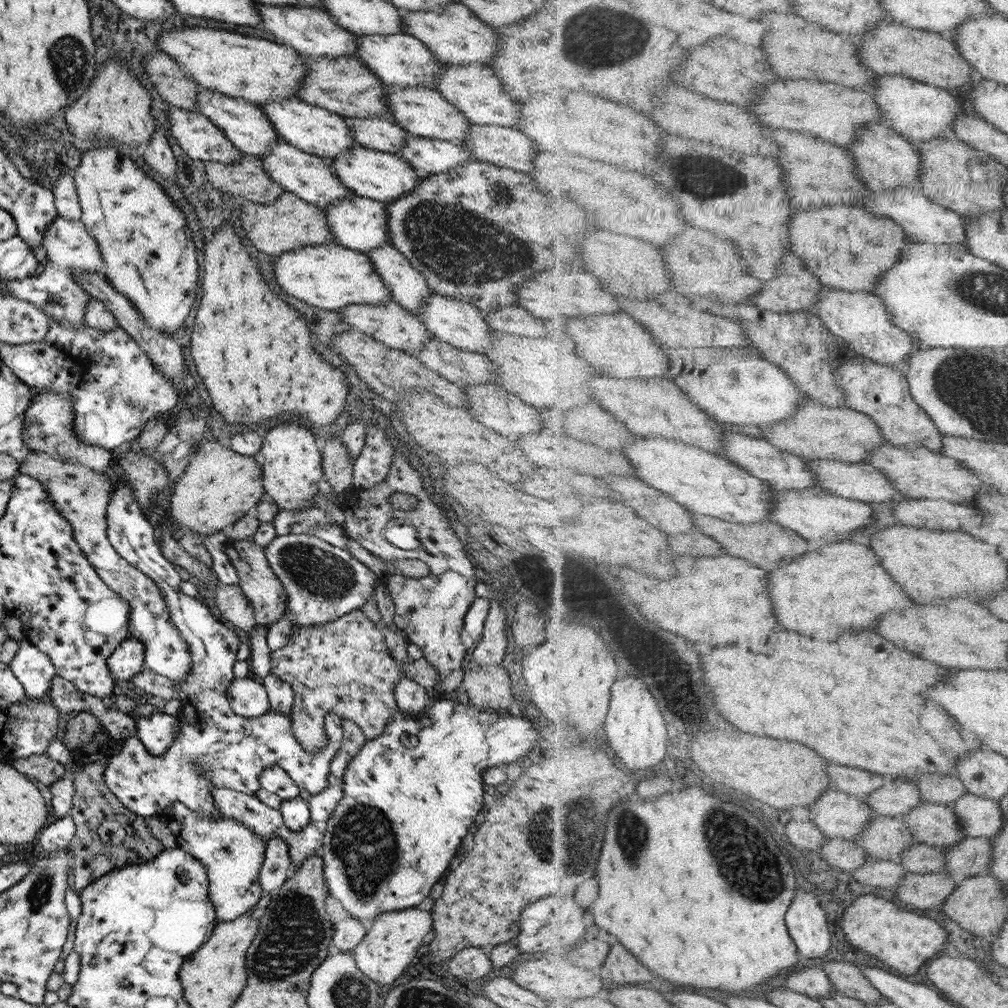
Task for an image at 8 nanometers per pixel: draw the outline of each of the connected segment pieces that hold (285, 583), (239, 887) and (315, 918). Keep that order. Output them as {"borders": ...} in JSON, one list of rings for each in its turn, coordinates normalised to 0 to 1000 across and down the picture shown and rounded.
{"borders":[[[[282,530],[273,531],[273,534],[262,542],[262,551],[271,569],[279,577],[279,583],[283,587],[283,608],[279,614],[272,619],[264,621],[264,638],[268,647],[281,643],[287,637],[290,623],[303,623],[311,619],[322,619],[328,615],[334,615],[336,611],[342,611],[349,605],[356,605],[358,601],[370,594],[372,584],[372,569],[370,569],[360,559],[350,554],[343,545],[334,544],[313,531]]],[[[176,795],[165,800],[159,810],[169,817],[176,841],[183,843],[202,859],[206,892],[212,899],[215,915],[228,914],[249,904],[260,887],[260,881],[255,875],[264,840],[260,829],[221,809],[212,813],[198,811]]],[[[317,847],[307,848],[293,863],[288,863],[285,873],[273,883],[273,887],[269,888],[261,908],[256,912],[254,929],[245,939],[242,950],[241,957],[245,960],[245,964],[255,966],[255,970],[259,970],[259,972],[279,972],[289,966],[301,966],[301,972],[307,972],[309,964],[323,949],[323,940],[329,930],[329,918],[326,916],[320,900],[321,883],[322,876]]]]}

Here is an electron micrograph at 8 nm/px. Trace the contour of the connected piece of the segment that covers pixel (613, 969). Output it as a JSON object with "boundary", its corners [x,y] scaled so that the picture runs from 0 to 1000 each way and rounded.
{"boundary":[[[614,933],[606,938],[604,948],[593,960],[596,972],[618,978],[627,975],[640,975],[652,969]]]}

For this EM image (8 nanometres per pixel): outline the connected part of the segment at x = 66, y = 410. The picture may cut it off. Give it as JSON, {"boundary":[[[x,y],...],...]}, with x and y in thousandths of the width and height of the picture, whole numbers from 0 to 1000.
{"boundary":[[[33,388],[33,393],[23,412],[22,438],[28,446],[44,448],[52,453],[63,454],[67,459],[78,459],[94,468],[107,468],[110,449],[94,441],[82,439],[73,432],[72,391],[53,391],[51,388]]]}

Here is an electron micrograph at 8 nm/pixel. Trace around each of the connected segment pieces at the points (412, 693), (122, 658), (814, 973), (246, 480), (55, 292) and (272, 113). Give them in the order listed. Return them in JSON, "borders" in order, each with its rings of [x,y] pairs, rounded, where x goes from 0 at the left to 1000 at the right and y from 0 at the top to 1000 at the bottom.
{"borders":[[[[400,669],[391,683],[393,701],[406,710],[419,709],[429,695],[429,691],[426,685],[422,685]]],[[[128,631],[111,646],[104,659],[113,675],[128,676],[142,662],[142,638]]],[[[798,957],[784,965],[778,974],[778,978],[781,981],[804,988],[809,992],[821,989],[829,982],[821,964],[817,960],[804,960]]],[[[198,438],[172,481],[168,503],[168,516],[172,523],[198,531],[219,527],[225,520],[231,520],[262,494],[260,466],[255,453],[235,450],[218,438]]],[[[56,213],[43,233],[42,246],[45,248],[46,259],[40,263],[39,269],[27,277],[10,278],[1,281],[1,284],[17,298],[36,304],[48,317],[52,315],[66,325],[81,323],[89,292],[75,279],[71,270],[91,270],[100,274],[103,270],[98,246],[92,234],[88,233],[79,218],[71,219]]],[[[295,97],[281,99],[268,99],[263,104],[255,104],[259,108],[263,119],[271,126],[278,139],[285,144],[296,147],[308,154],[321,157],[323,160],[336,155],[339,151],[355,145],[346,131],[346,123],[337,114],[324,111],[320,107],[311,106],[309,103]]]]}

